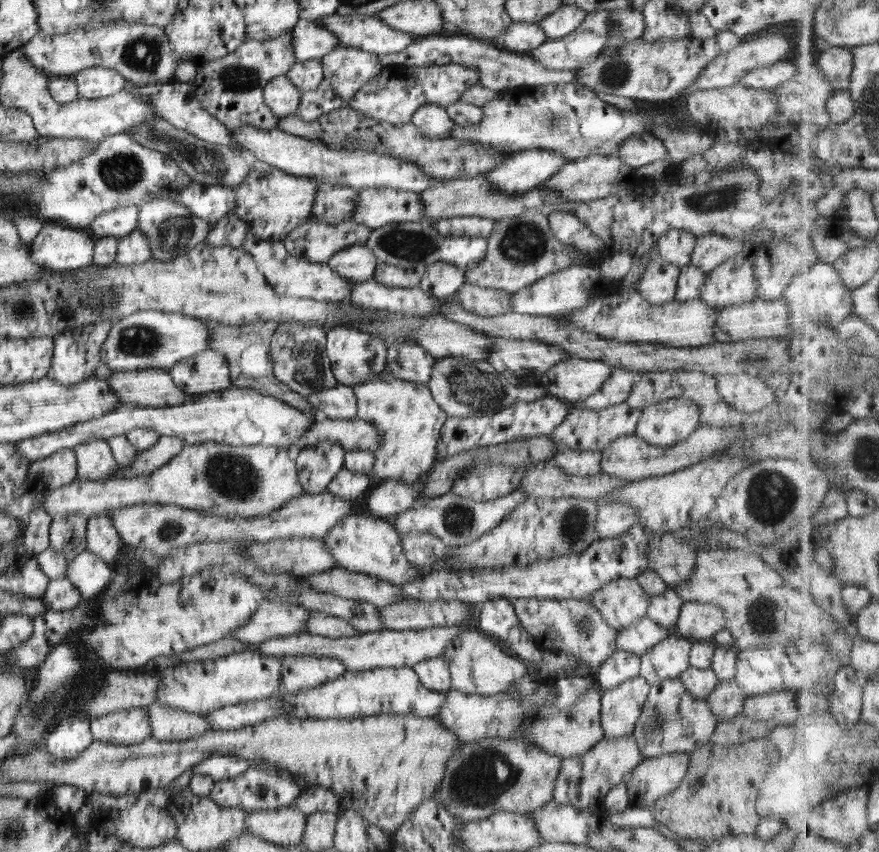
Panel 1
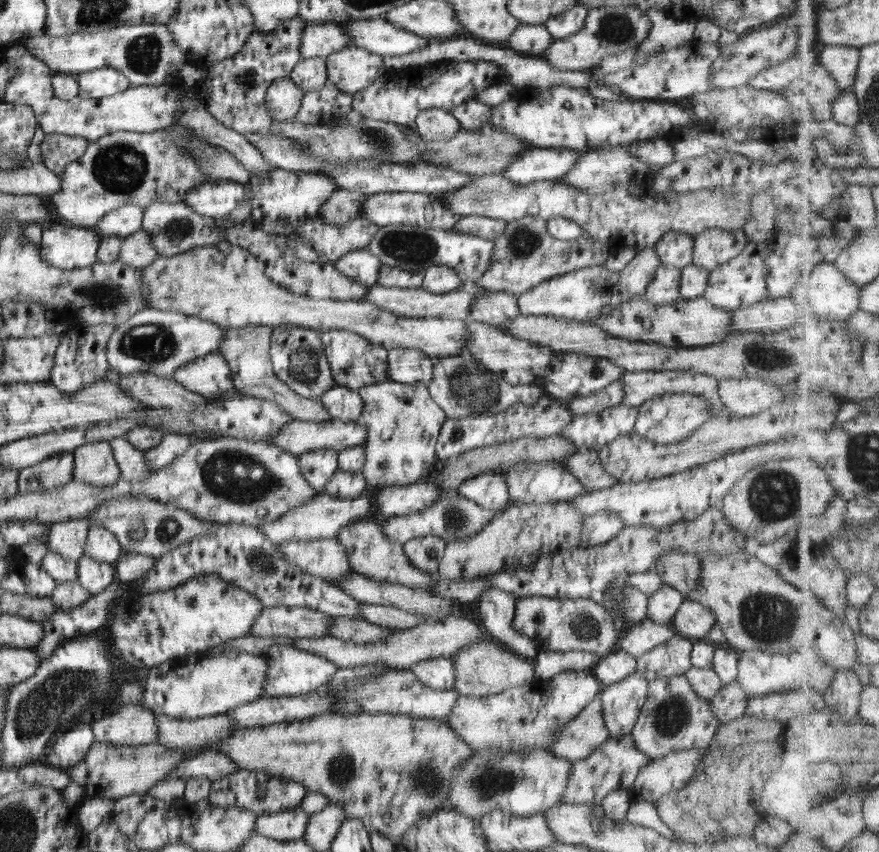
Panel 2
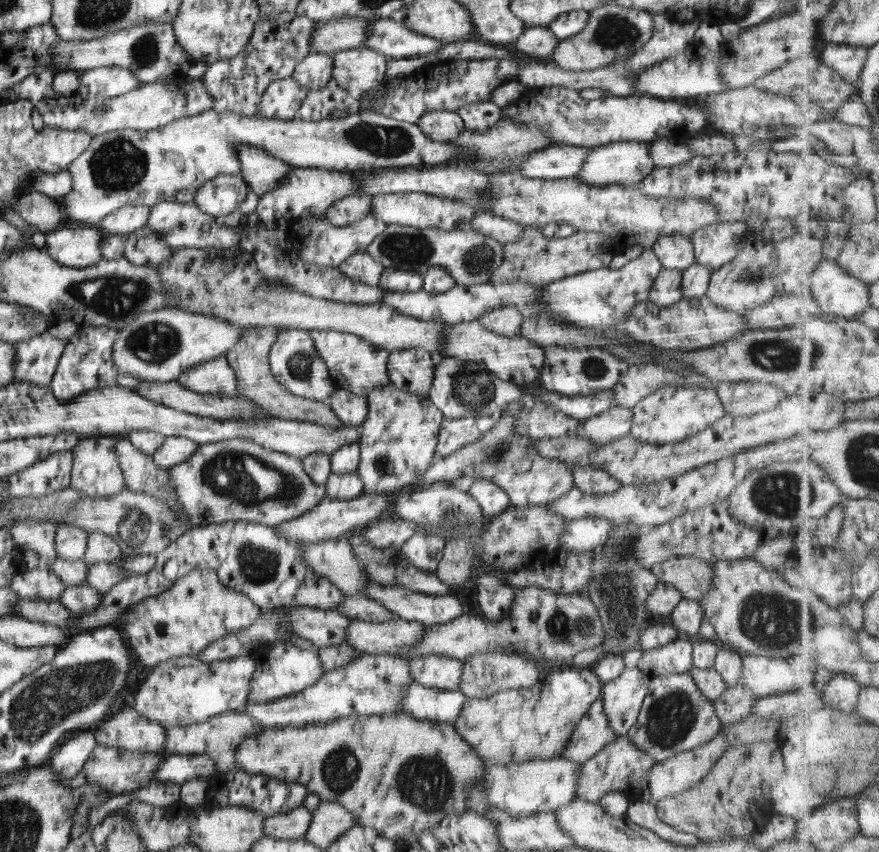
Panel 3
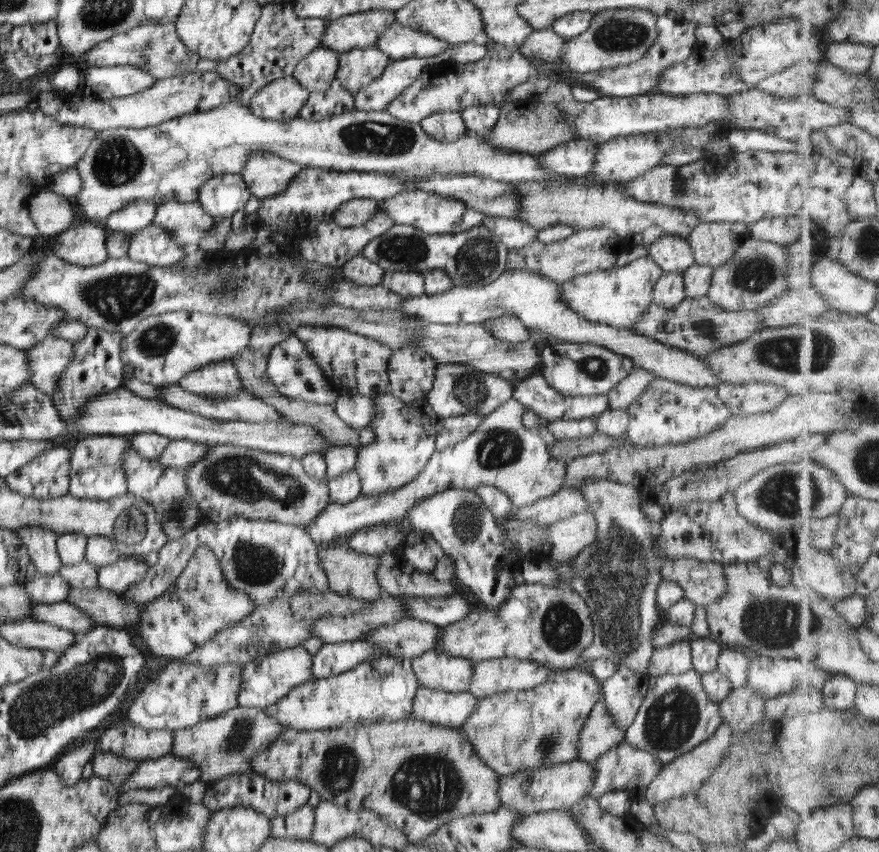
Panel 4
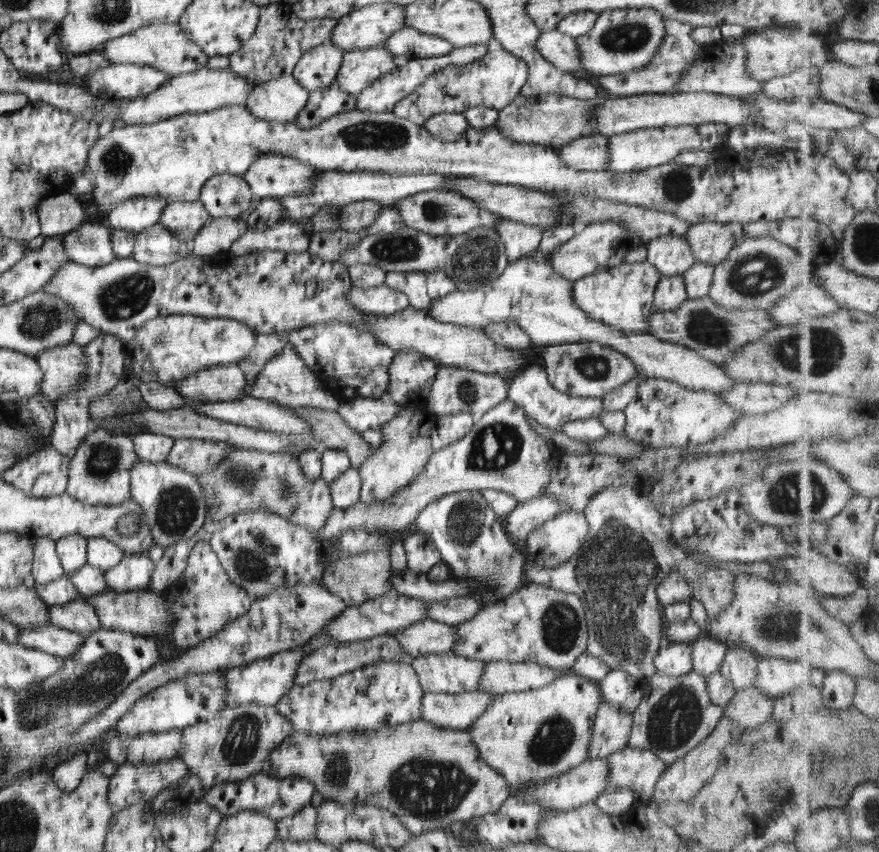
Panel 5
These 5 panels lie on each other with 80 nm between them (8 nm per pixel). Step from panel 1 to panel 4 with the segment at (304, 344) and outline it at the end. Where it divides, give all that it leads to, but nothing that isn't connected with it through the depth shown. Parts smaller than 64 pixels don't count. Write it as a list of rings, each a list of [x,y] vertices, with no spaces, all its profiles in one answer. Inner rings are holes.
[[[291,330],[289,337],[282,340],[277,346],[274,346],[268,354],[266,360],[266,380],[275,387],[275,391],[279,395],[293,399],[293,401],[301,401],[311,403],[313,405],[331,405],[335,403],[337,394],[331,391],[327,378],[321,372],[321,369],[309,358],[304,349],[304,344],[295,337],[295,332]]]

